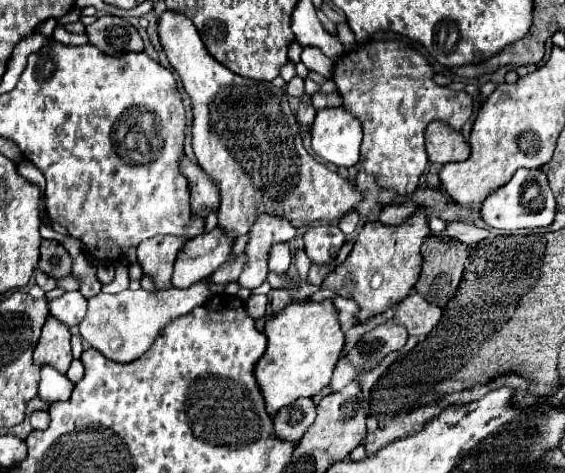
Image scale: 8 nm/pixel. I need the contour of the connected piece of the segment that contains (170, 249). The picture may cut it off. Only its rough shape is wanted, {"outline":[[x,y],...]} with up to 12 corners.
{"outline":[[152,236],[138,246],[138,262],[158,288],[170,286],[184,236]]}

